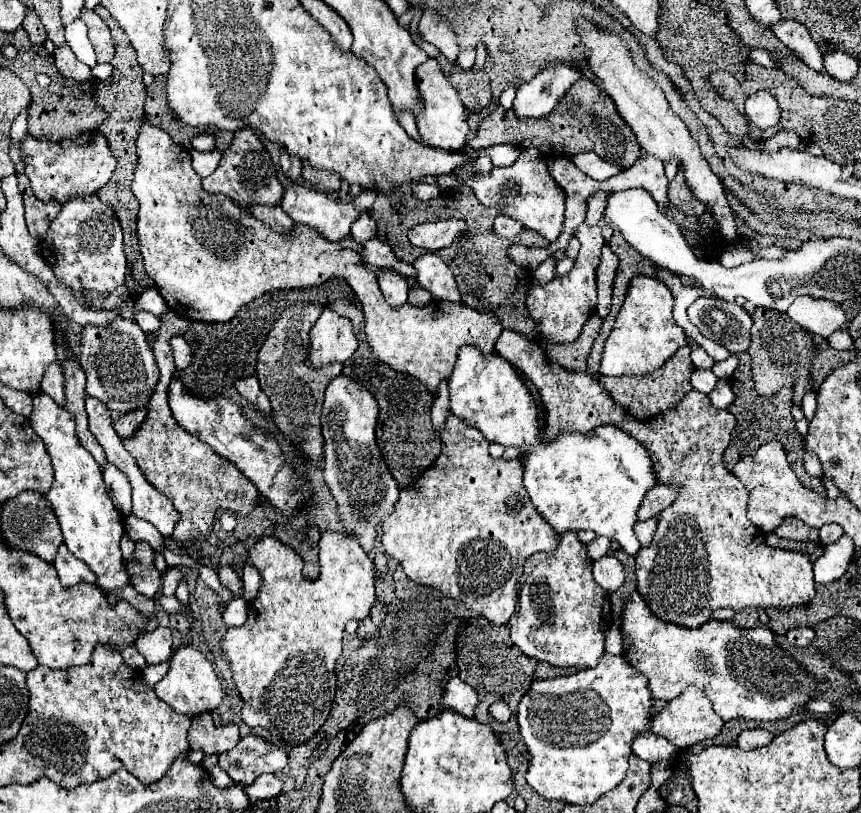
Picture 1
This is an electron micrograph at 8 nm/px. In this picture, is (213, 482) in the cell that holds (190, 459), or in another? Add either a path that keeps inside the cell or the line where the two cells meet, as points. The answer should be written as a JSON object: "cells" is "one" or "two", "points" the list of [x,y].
{"cells":"one","points":[[201,470]]}

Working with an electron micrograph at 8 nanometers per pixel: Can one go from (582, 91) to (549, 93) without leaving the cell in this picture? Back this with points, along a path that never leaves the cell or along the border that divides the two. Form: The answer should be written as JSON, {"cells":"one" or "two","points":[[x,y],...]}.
{"cells":"two","points":[[516,114],[518,117],[536,119],[547,117],[558,104],[558,101],[568,92],[568,89],[575,85],[576,81],[583,79],[585,74]]}

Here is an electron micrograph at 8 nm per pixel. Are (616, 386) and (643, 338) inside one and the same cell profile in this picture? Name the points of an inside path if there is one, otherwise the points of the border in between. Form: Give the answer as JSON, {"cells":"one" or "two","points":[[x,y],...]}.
{"cells":"two","points":[[601,376],[649,375],[661,367],[662,361],[670,359],[680,347],[687,344]]}

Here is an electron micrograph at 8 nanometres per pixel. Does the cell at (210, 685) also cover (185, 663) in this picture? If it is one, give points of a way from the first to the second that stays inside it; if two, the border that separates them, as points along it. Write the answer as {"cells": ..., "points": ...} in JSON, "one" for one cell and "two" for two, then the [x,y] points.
{"cells":"one","points":[[198,668]]}

